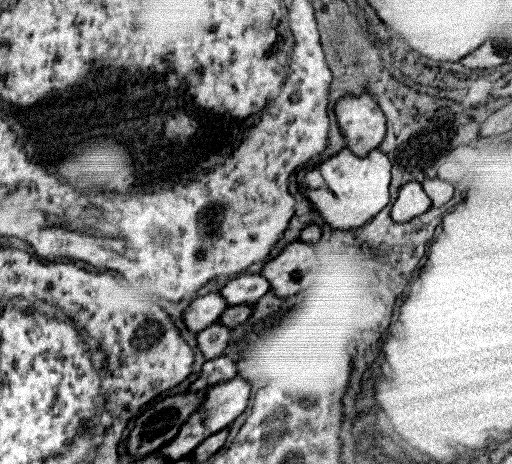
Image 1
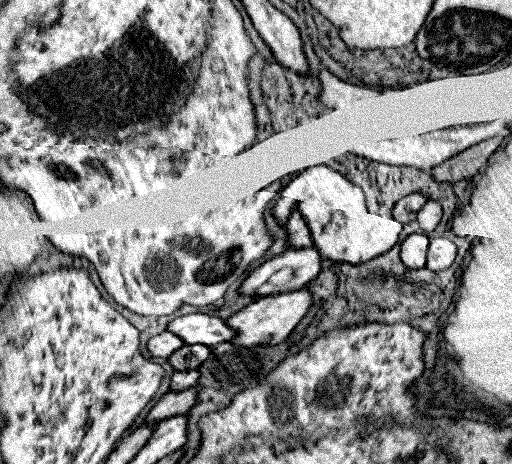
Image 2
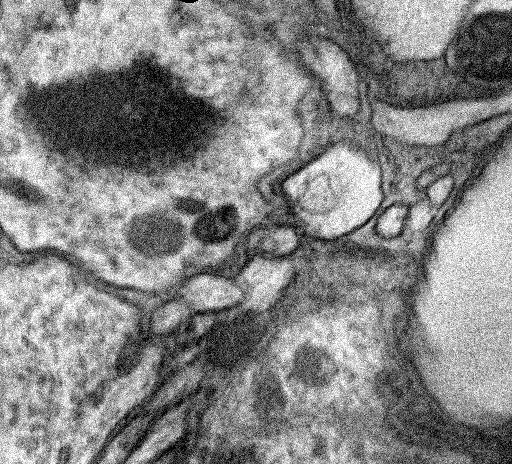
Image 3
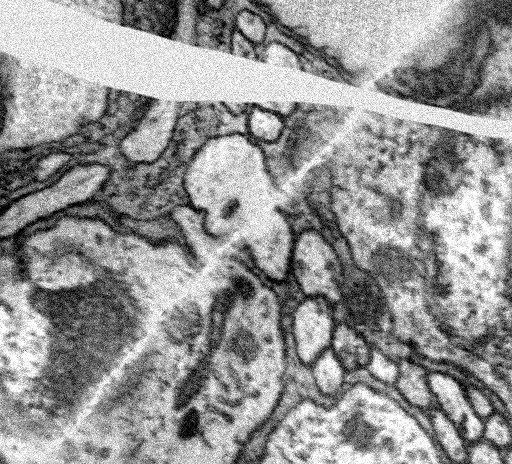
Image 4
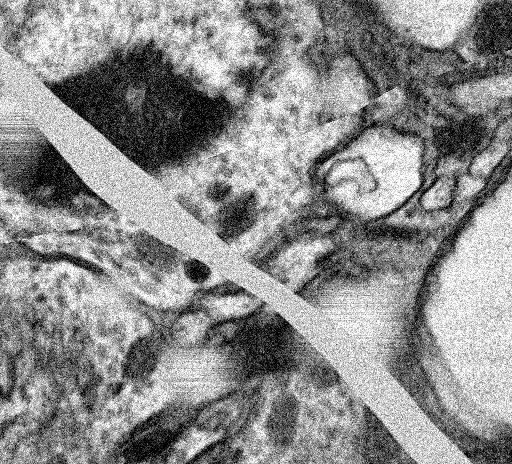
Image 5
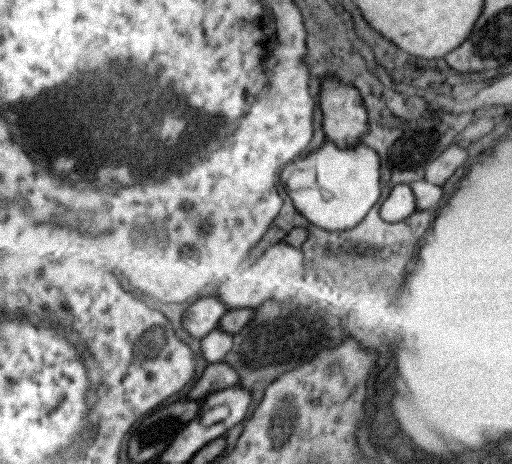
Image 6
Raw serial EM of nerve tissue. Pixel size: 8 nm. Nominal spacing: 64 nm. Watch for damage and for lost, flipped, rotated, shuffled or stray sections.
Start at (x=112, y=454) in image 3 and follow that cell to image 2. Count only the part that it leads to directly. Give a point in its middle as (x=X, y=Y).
(x=127, y=450)

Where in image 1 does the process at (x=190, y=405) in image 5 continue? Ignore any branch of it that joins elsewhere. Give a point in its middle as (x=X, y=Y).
(x=221, y=370)

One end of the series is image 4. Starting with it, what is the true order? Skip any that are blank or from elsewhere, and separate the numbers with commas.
4, 2, 3, 5, 6, 1

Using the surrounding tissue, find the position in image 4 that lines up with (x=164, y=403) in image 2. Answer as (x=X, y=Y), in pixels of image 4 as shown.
(x=404, y=380)

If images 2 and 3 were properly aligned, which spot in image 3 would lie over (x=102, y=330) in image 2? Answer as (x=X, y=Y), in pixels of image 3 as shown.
(x=83, y=317)

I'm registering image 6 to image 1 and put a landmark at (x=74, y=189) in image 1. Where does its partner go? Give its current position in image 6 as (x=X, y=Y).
(x=65, y=187)

